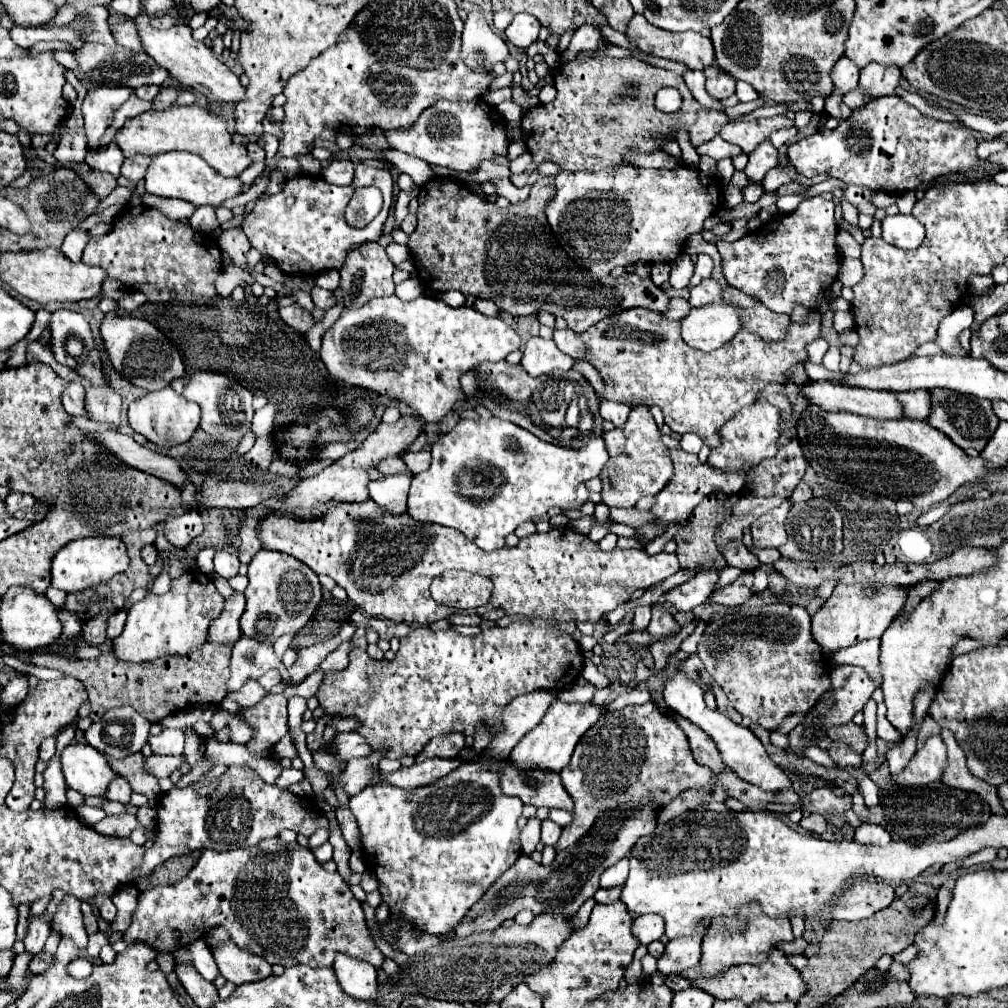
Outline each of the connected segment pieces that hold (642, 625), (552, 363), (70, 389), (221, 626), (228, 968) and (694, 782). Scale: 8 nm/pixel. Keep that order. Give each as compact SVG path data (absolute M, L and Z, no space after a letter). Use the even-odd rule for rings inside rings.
M637 606L633 612L633 630L645 630L651 620L651 606Z
M533 336L525 344L521 366L529 376L551 374L553 370L571 370L573 358L563 354L553 340L545 340L541 336Z
M67 382L67 388L63 392L65 410L75 416L87 416L83 400L85 400L85 388L81 386L81 382Z
M235 592L225 600L225 608L217 620L209 626L209 640L211 642L223 642L223 644L235 644L241 636L239 618L245 610L245 594Z
M231 940L227 942L213 942L211 944L211 954L219 966L221 976L233 984L247 984L247 982L257 982L265 980L271 976L271 964L263 960L263 956L257 956L253 952L245 952L243 948L237 948Z
M653 702L601 716L579 740L569 766L561 770L561 780L575 806L573 822L563 828L555 848L557 852L575 844L593 826L593 818L605 808L629 800L649 800L651 796L659 796L659 806L667 806L679 792L713 782L709 768L693 760L687 736L679 724L659 712Z

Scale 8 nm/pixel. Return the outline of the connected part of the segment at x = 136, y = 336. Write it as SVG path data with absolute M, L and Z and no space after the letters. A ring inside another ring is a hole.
M107 316L101 322L101 336L105 340L107 354L115 366L115 370L129 378L135 386L145 388L147 392L161 390L169 386L173 378L183 378L185 376L185 366L183 360L177 352L177 348L147 320L143 318L133 318L133 316ZM107 336L117 336L117 340L107 338ZM125 336L125 340L121 340ZM133 344L133 346L131 346Z

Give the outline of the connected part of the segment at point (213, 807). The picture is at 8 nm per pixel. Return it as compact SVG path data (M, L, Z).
M231 766L211 784L193 782L183 788L173 788L161 798L157 806L157 840L145 850L141 868L133 872L133 878L149 876L155 866L163 864L165 860L189 854L193 850L247 848L267 836L279 836L279 832L285 828L311 836L323 826L329 828L329 822L315 806L301 802L301 798L281 790L277 784L263 782L261 776L249 766Z

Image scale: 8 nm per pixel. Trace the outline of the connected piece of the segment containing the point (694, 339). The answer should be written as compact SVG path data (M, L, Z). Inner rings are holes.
M709 304L705 308L693 308L691 314L681 320L681 336L697 350L717 350L741 330L739 316L741 308L731 304Z

